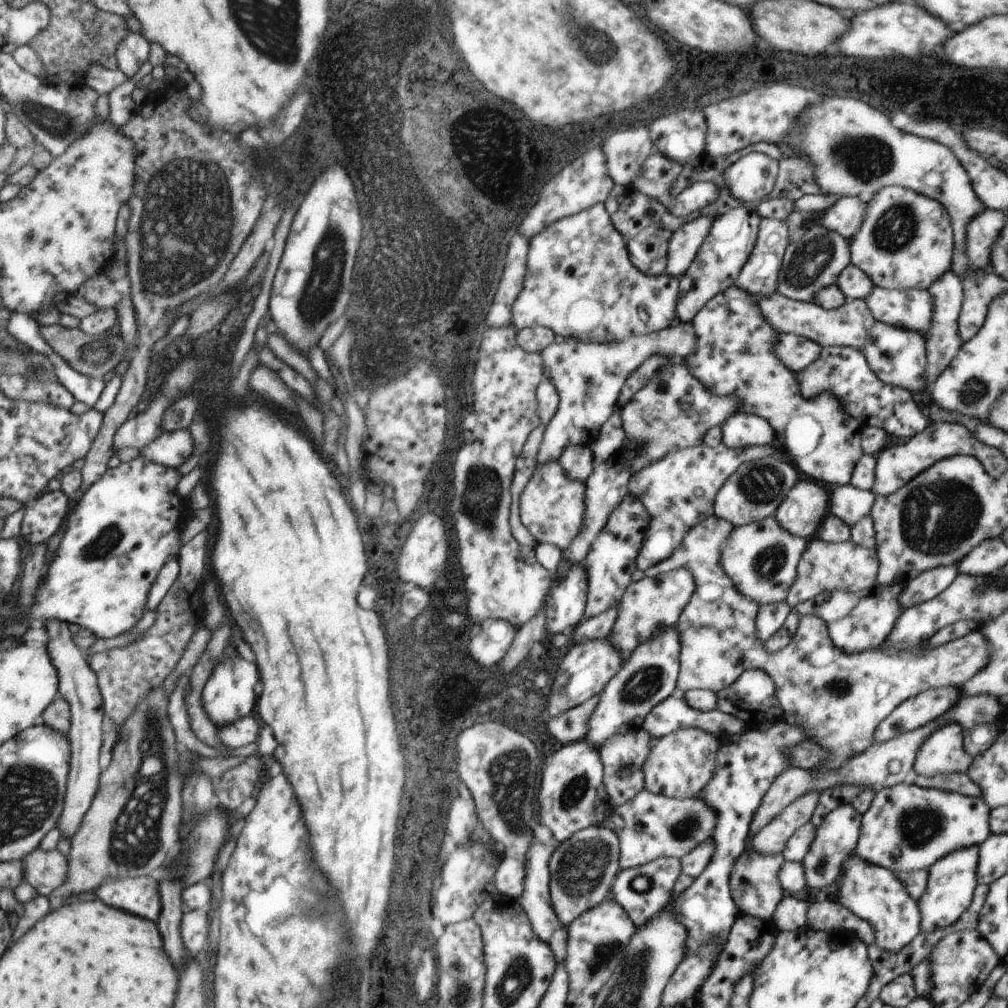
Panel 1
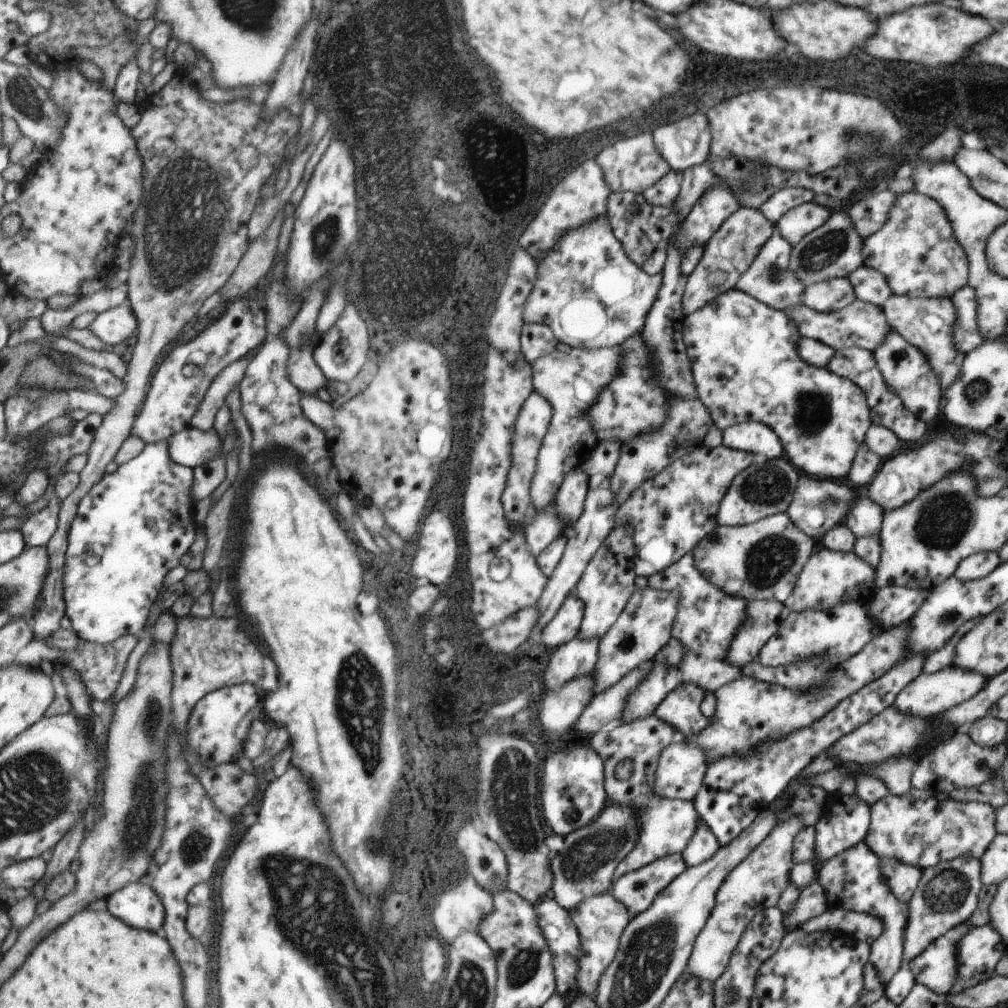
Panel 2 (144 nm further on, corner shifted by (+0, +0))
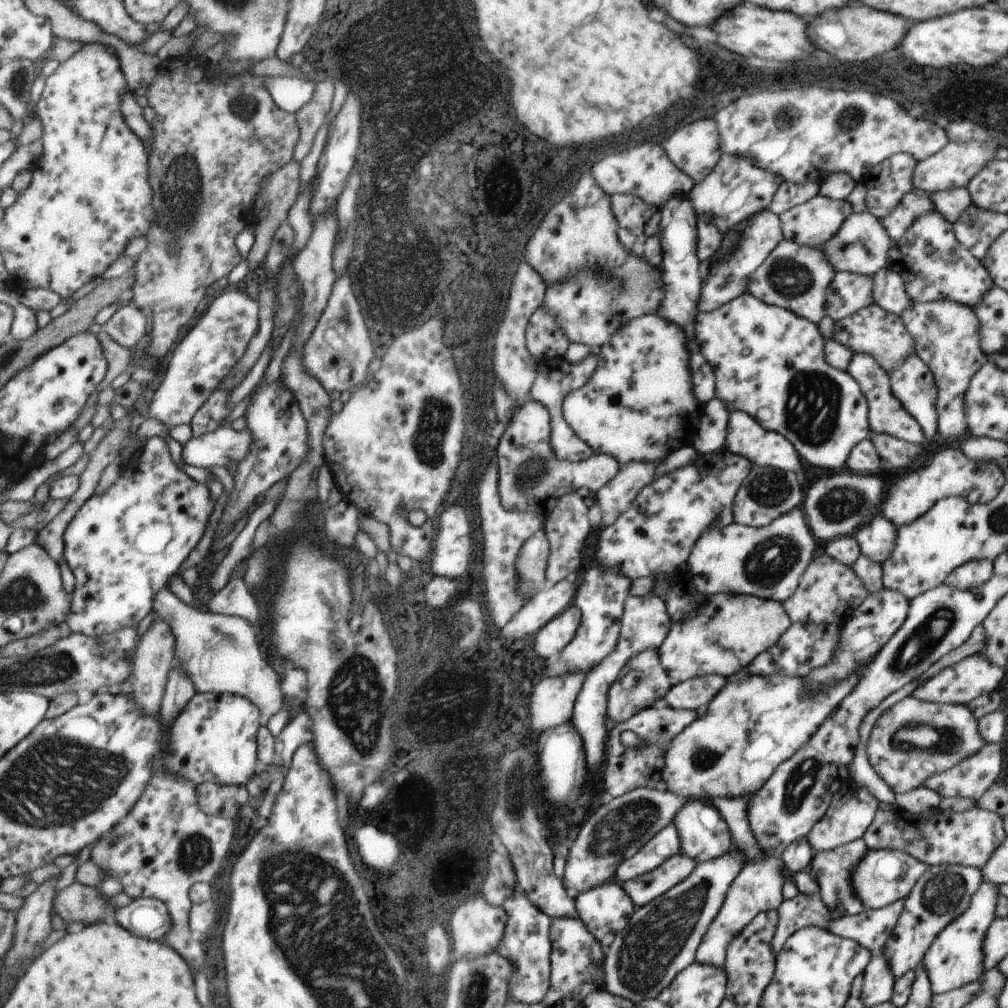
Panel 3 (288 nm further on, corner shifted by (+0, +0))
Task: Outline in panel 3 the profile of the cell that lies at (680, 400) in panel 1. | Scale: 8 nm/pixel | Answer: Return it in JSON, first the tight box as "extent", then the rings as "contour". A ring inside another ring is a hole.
{"extent":[593,464,657,528],"contour":[[[625,464],[619,468],[617,476],[593,496],[601,510],[601,526],[607,528],[615,524],[621,514],[631,508],[639,492],[645,492],[647,486],[655,480],[655,466],[657,464]]]}

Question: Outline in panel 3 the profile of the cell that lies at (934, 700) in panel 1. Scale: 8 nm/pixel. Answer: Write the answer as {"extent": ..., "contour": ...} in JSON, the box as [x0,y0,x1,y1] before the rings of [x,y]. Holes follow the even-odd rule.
{"extent":[909,654,1005,706],"contour":[[[973,654],[969,658],[959,660],[953,666],[943,668],[937,672],[933,678],[927,682],[919,684],[909,696],[923,700],[923,702],[935,702],[935,704],[957,704],[957,706],[967,706],[969,702],[977,700],[979,696],[989,696],[991,692],[999,690],[1005,684],[1005,668],[993,664],[985,654]]]}

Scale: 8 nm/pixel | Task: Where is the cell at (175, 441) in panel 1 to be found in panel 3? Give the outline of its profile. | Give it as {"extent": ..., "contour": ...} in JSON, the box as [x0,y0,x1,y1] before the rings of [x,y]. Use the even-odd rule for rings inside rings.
{"extent":[183,424,255,468],"contour":[[[225,424],[207,436],[191,438],[183,448],[183,460],[197,468],[227,468],[247,460],[251,444],[255,444],[255,436],[251,436],[249,430],[237,432],[231,424]]]}

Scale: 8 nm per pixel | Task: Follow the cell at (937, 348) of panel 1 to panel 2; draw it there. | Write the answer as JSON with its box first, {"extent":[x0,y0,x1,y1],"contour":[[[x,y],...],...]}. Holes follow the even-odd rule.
{"extent":[951,286,985,354],"contour":[[[969,286],[961,288],[959,292],[955,292],[951,296],[955,308],[957,308],[957,322],[955,322],[955,330],[953,330],[953,344],[957,346],[959,352],[967,354],[971,350],[975,350],[979,344],[985,342],[985,338],[979,332],[979,324],[977,324],[977,292]]]}

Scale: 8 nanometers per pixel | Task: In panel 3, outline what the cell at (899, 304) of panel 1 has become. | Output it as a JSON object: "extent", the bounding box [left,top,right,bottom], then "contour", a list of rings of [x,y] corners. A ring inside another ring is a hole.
{"extent":[901,300,987,438],"contour":[[[937,300],[925,304],[913,304],[901,314],[907,330],[915,340],[915,356],[919,356],[935,376],[939,386],[939,432],[943,438],[957,438],[967,434],[967,414],[965,414],[965,394],[973,376],[987,362],[981,350],[981,322],[973,308],[951,300]]]}

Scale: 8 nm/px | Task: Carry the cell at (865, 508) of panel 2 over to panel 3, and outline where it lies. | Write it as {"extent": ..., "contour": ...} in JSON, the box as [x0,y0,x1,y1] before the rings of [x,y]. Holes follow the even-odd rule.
{"extent":[853,516,897,564],"contour":[[[883,516],[871,518],[871,522],[863,528],[857,528],[853,534],[855,542],[859,544],[861,556],[869,558],[875,564],[883,564],[893,554],[893,548],[897,548],[897,526],[893,526]]]}

